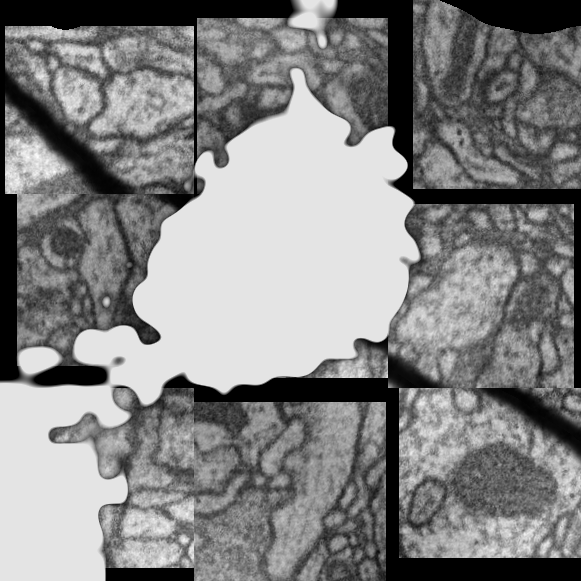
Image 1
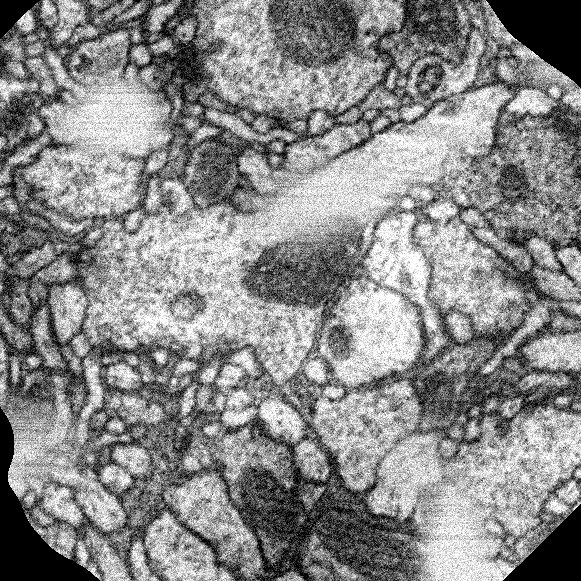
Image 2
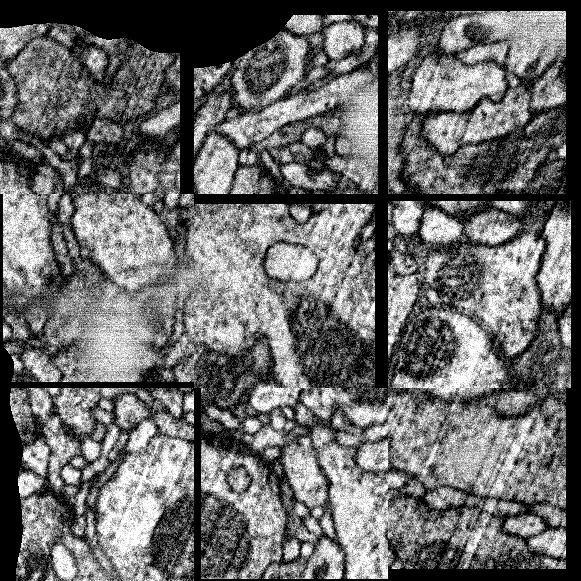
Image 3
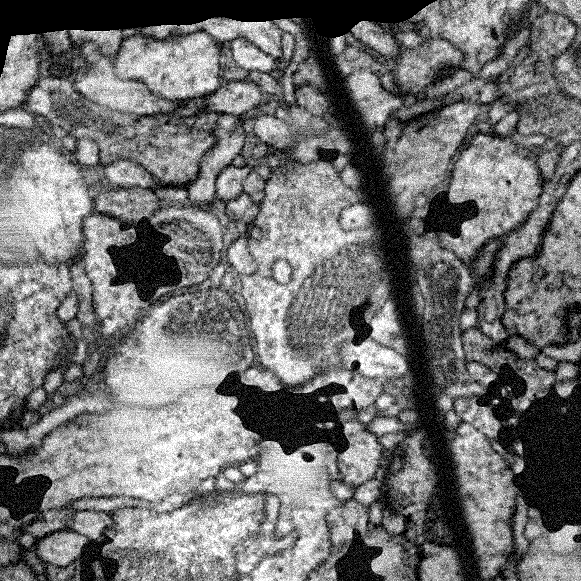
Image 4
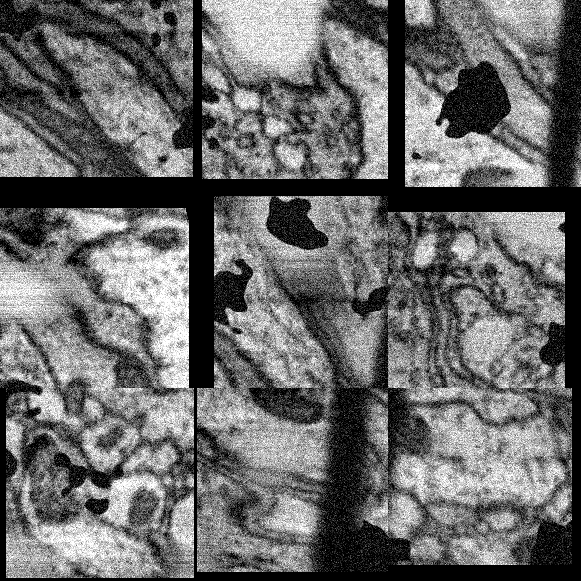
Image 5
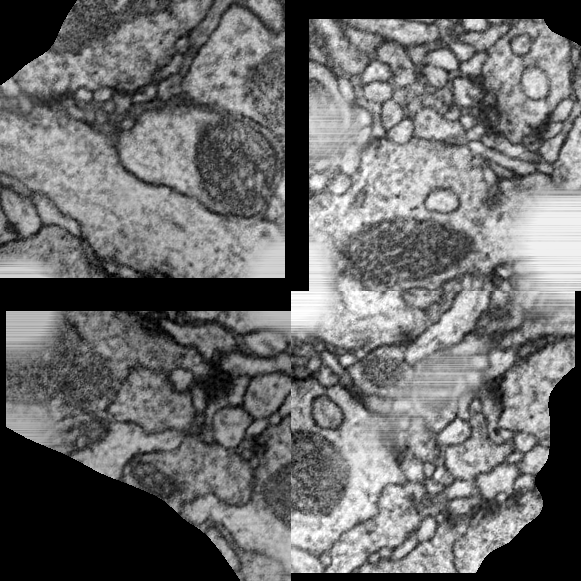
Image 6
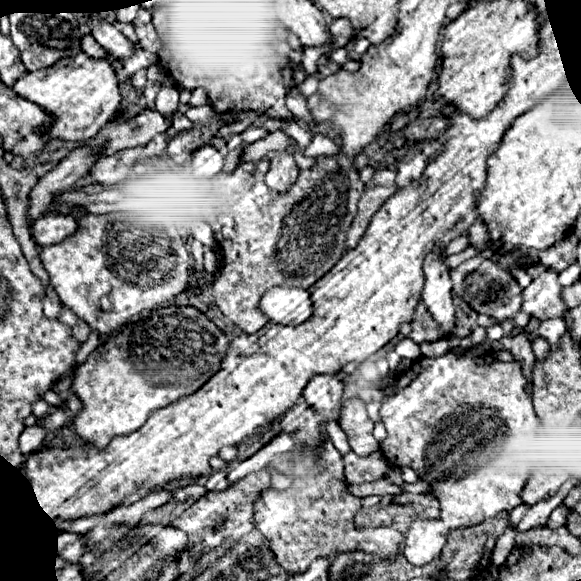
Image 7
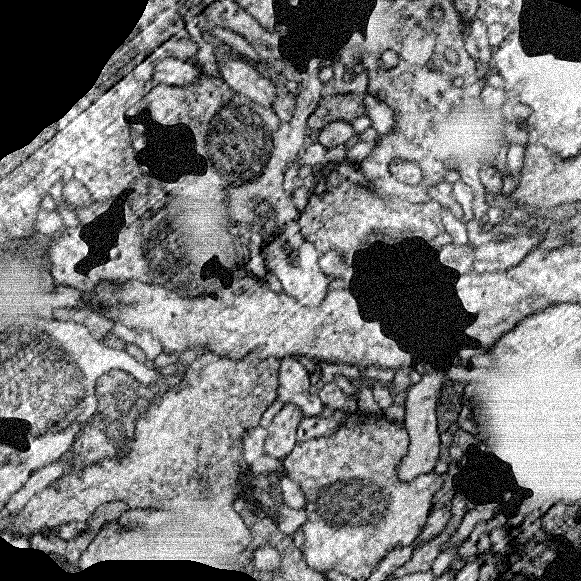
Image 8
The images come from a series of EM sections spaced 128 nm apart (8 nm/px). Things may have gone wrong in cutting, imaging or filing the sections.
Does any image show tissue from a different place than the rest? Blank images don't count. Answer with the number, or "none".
5

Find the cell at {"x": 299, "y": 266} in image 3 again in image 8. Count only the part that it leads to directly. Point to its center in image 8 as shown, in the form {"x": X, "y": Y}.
{"x": 419, "y": 92}

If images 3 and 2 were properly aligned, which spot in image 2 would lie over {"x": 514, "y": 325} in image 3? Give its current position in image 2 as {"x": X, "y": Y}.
{"x": 397, "y": 415}

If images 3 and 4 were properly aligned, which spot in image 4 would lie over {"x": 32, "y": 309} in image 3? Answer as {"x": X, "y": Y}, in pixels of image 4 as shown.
{"x": 577, "y": 292}

